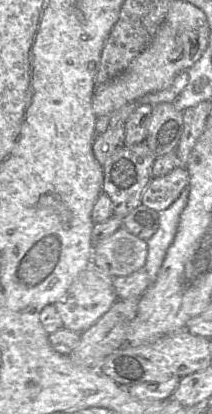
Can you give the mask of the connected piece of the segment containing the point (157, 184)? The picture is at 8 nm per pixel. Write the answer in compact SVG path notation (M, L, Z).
M175 167L168 174L151 180L142 194L141 204L157 212L165 210L188 184L187 168Z

